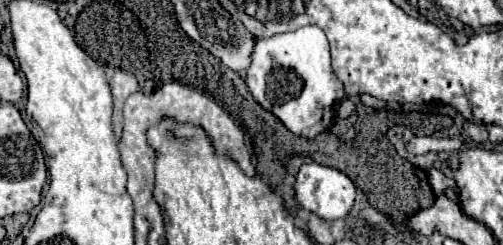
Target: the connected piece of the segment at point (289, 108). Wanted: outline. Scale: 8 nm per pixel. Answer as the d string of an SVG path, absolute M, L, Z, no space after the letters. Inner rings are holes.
M302 27L284 37L256 41L252 65L246 71L246 85L252 97L274 113L294 135L314 139L334 121L334 103L346 97L342 83L330 65L330 47L320 27ZM310 37L310 45L308 45ZM296 73L296 75L288 75Z

